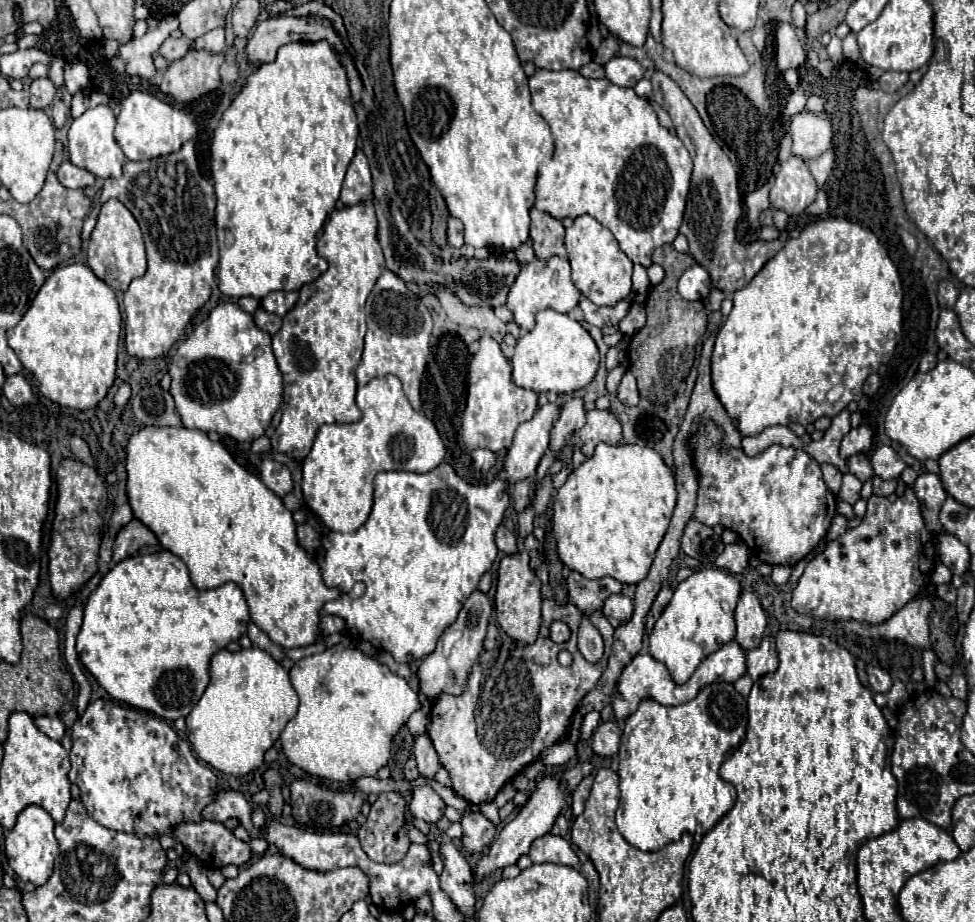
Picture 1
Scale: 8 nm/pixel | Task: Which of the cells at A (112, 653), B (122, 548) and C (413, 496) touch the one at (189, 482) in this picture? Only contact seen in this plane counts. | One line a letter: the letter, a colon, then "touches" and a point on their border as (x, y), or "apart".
A: touches (209, 588)
B: touches (149, 528)
C: touches (326, 585)

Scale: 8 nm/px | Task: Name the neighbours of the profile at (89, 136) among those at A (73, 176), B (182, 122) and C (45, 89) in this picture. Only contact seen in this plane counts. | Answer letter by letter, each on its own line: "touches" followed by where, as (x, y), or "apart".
A: touches (83, 168)
B: touches (116, 140)
C: apart

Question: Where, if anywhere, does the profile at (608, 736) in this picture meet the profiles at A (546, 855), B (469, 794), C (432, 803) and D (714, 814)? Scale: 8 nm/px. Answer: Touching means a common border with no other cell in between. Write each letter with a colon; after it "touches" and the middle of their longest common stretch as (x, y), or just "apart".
A: apart
B: apart
C: apart
D: touches (619, 740)

